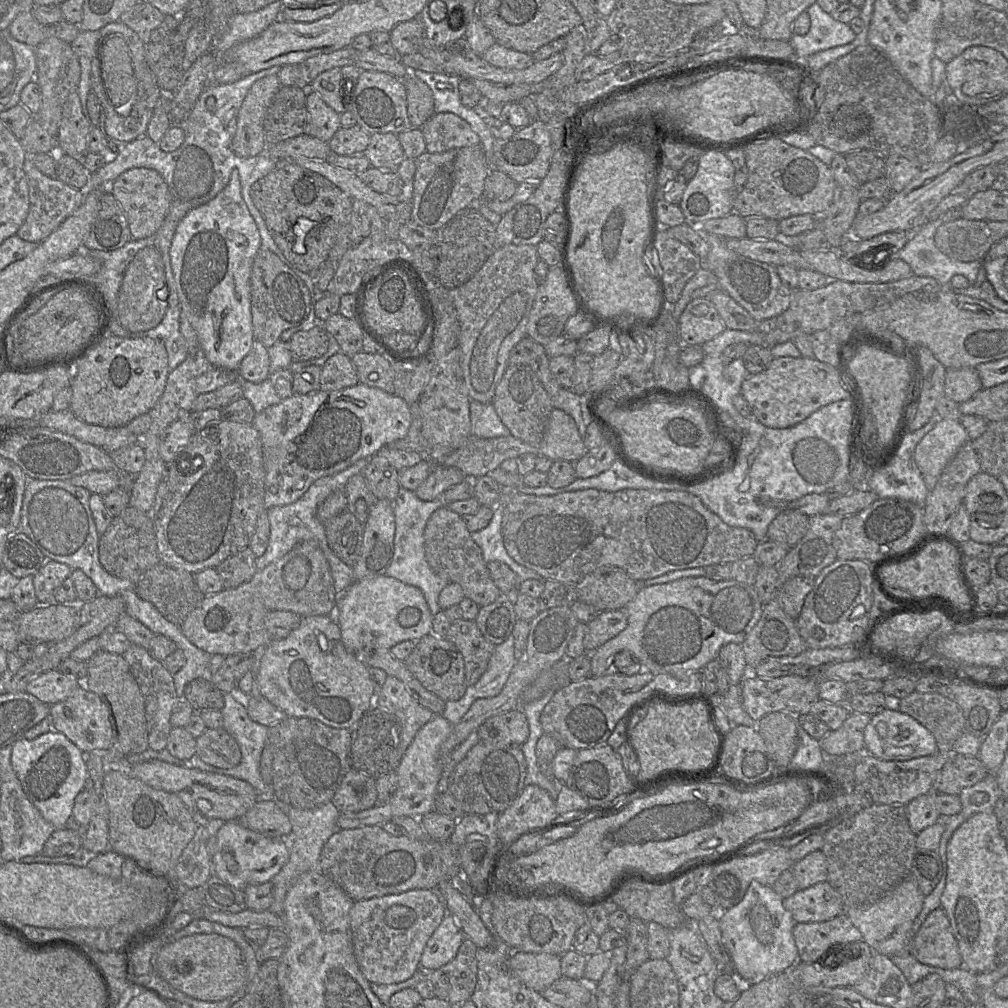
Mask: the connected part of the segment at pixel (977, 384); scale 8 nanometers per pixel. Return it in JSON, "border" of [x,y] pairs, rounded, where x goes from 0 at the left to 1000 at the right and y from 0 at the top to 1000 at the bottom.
{"border":[[[938,365],[937,392],[952,401],[962,397],[973,386],[974,380],[967,365]]]}

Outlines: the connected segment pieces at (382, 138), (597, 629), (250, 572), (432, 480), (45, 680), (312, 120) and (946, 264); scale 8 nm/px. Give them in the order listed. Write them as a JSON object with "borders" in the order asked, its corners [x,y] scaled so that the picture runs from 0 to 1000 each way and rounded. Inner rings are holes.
{"borders":[[[[372,132],[367,134],[366,144],[360,154],[366,159],[367,165],[383,170],[393,170],[403,157],[395,135],[391,132]]],[[[619,604],[595,606],[593,612],[583,618],[583,628],[579,632],[581,648],[588,648],[603,635],[616,628],[623,619]]],[[[246,542],[217,560],[214,565],[219,572],[221,582],[233,583],[249,576],[255,566],[254,555]]],[[[430,462],[424,475],[412,486],[414,493],[421,497],[431,497],[447,482],[461,477],[463,472],[452,463]]],[[[49,665],[33,673],[28,678],[26,687],[52,699],[67,692],[78,679],[82,679],[81,676],[71,670]]],[[[313,90],[304,95],[306,122],[304,133],[326,141],[338,127],[337,113],[327,107]]],[[[935,217],[921,218],[915,225],[904,231],[901,240],[887,254],[899,260],[906,273],[923,275],[934,284],[941,284],[946,273],[955,273],[966,282],[974,258],[964,260],[948,259],[934,251],[928,243],[927,233]]]]}

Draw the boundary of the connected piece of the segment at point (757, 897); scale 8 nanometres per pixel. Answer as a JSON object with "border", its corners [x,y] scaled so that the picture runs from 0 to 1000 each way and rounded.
{"border":[[[746,874],[735,895],[713,906],[712,914],[717,937],[736,975],[747,976],[794,955],[786,927],[789,915],[777,900],[777,892],[766,880]]]}

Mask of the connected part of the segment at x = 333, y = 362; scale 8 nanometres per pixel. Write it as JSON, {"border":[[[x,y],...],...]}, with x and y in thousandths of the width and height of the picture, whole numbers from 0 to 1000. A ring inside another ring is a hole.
{"border":[[[335,349],[318,365],[317,388],[334,388],[356,380],[347,353]]]}

